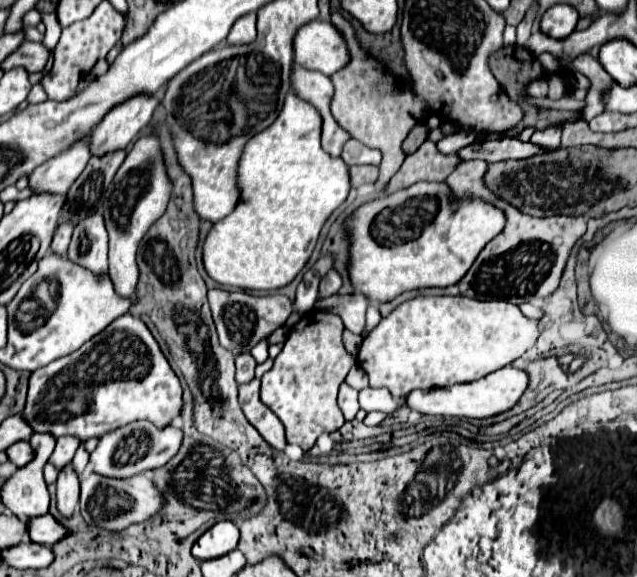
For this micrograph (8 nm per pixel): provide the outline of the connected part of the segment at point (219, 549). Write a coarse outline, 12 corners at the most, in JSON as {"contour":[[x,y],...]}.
{"contour":[[230,520],[216,522],[192,546],[198,560],[236,548],[240,532]]}

